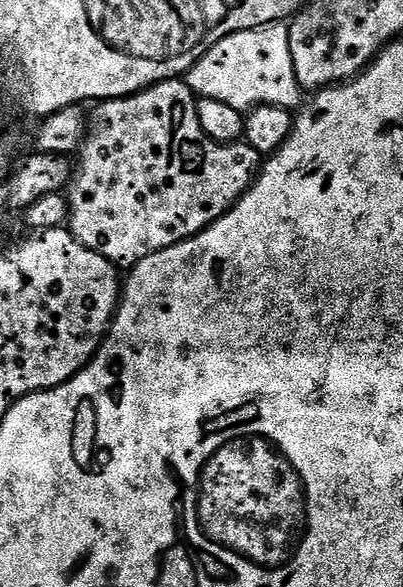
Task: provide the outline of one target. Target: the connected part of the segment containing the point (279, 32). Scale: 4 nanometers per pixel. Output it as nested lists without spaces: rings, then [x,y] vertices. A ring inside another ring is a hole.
[[[285,22],[269,23],[266,27],[213,40],[206,47],[204,57],[186,72],[184,82],[198,99],[220,101],[243,113],[260,105],[298,109],[304,103],[304,92],[296,81],[296,69],[292,65],[290,28]]]

